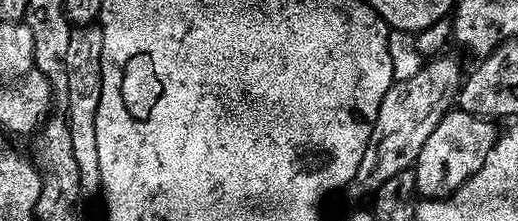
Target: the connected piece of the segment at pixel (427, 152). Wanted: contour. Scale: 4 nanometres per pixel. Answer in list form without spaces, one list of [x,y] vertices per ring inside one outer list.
[[[461,110],[448,111],[423,144],[413,164],[417,195],[422,198],[451,196],[460,185],[468,182],[468,178],[484,166],[484,158],[488,158],[492,146],[498,141],[499,129],[494,129],[490,124],[493,123],[489,119]]]

